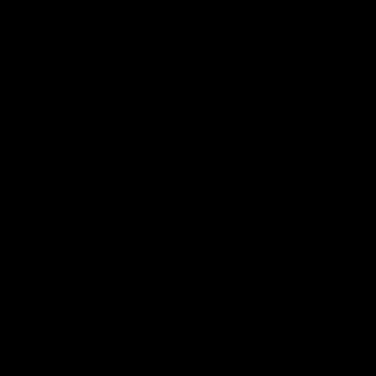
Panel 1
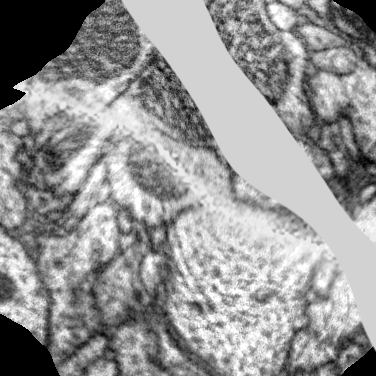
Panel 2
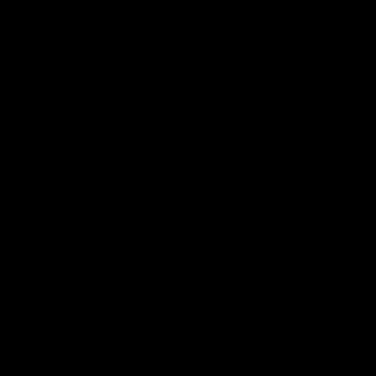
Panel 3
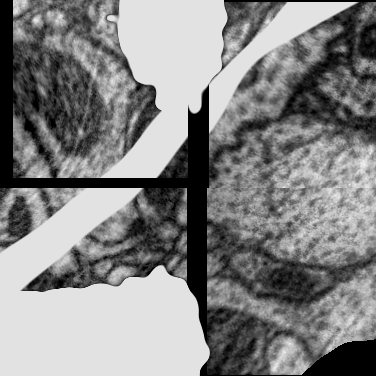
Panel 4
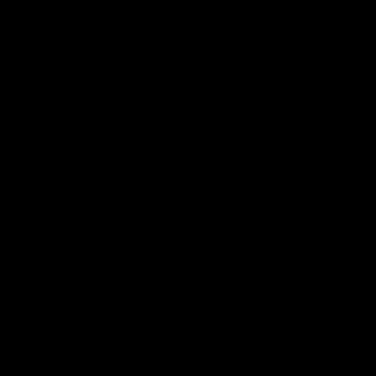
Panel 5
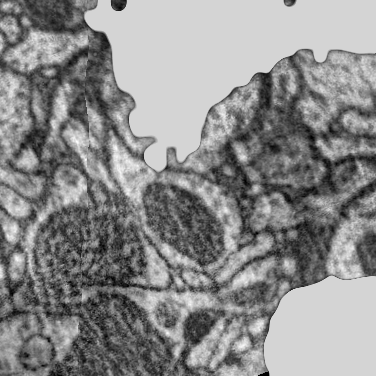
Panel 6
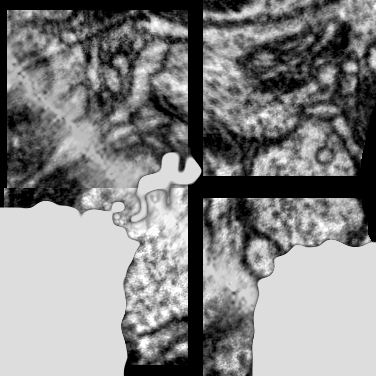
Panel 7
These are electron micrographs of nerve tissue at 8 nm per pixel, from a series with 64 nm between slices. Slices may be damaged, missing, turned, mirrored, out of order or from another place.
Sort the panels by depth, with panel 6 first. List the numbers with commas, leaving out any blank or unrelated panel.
6, 2, 4, 7

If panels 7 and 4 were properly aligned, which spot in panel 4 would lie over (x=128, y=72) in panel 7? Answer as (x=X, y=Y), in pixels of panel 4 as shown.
(x=116, y=259)

